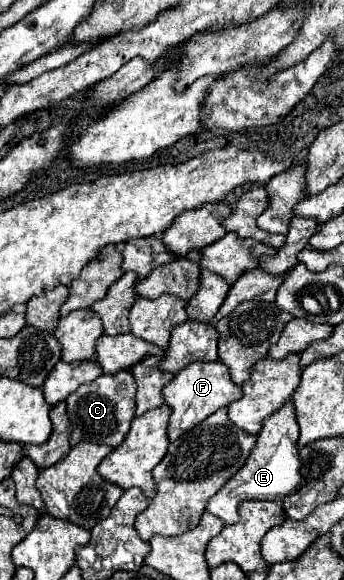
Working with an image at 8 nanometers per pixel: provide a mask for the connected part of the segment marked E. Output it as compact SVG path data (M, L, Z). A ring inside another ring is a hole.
M291 400L285 402L285 406L271 414L263 422L263 430L259 432L257 444L245 462L245 466L227 482L207 504L207 510L221 518L225 524L235 524L239 514L237 506L243 500L283 500L285 496L293 494L295 488L301 486L301 462L297 454L297 438L299 438L299 426L295 420L295 406Z

